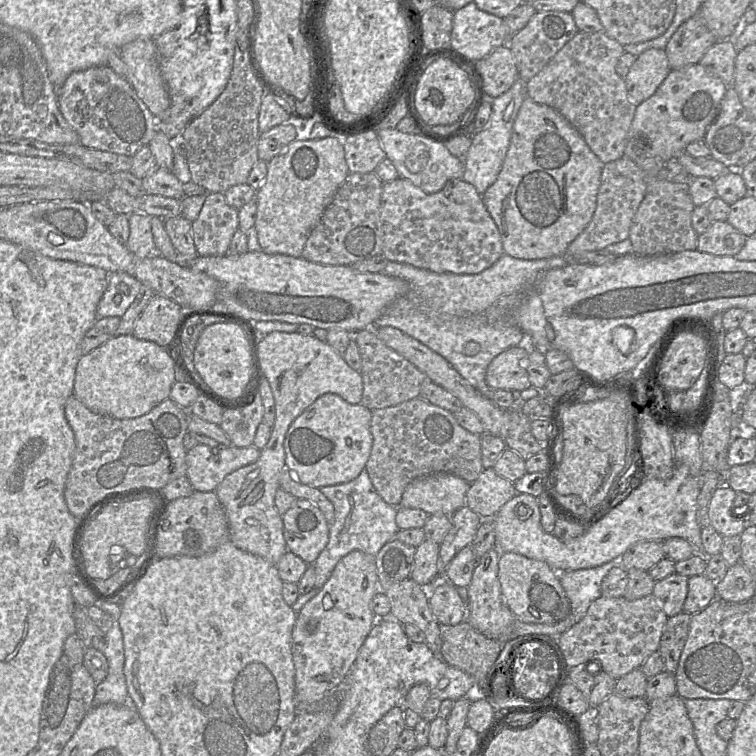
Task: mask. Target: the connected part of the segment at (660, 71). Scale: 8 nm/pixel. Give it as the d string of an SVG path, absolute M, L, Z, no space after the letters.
M648 49L637 56L625 77L629 100L639 105L654 94L671 71L664 49Z

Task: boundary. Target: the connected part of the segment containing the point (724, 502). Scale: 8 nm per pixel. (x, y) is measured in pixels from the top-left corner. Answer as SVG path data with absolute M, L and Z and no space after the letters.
M721 484L715 490L707 509L707 523L724 538L740 535L747 526L747 514L743 517L734 515L735 496L736 491Z

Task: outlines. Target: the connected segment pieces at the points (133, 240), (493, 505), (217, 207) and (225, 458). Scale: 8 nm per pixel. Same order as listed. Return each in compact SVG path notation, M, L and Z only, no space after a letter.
M143 213L128 215L130 235L126 246L139 258L154 256L158 253L151 230L152 217Z
M493 467L484 468L478 478L470 484L466 505L482 519L492 519L516 494L514 483L497 474Z
M210 193L198 217L192 222L192 236L199 256L223 256L228 253L233 235L239 228L239 210L227 204L224 193Z
M198 443L187 451L186 477L194 491L213 492L228 474L256 462L260 451L253 445L212 449Z

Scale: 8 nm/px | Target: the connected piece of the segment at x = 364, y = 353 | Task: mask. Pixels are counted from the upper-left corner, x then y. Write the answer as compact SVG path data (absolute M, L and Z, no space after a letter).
M364 329L352 335L358 345L362 361L361 376L364 390L361 404L370 410L375 410L396 406L420 397L422 384L426 379L429 379L422 371L398 352L385 345L377 337L374 329Z

